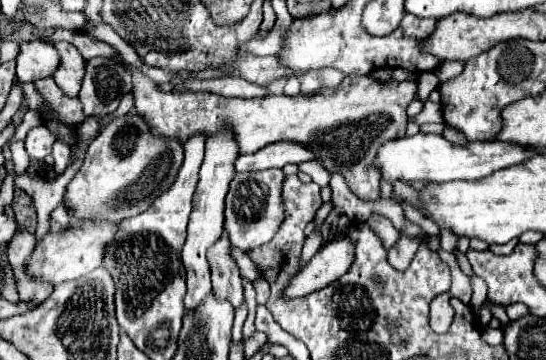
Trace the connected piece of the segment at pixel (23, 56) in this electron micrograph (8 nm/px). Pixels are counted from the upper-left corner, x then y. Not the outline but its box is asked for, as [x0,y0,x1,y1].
[16,40,60,82]

